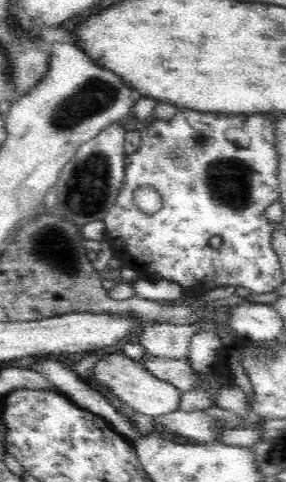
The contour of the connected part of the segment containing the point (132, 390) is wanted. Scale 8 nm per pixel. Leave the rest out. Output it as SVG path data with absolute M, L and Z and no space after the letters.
M121 352L100 358L88 378L99 390L113 394L113 397L119 398L121 402L124 402L136 412L149 417L167 416L167 414L175 412L179 408L181 393L175 387L155 378L153 374L147 373L147 369L141 365L141 362L132 360Z

